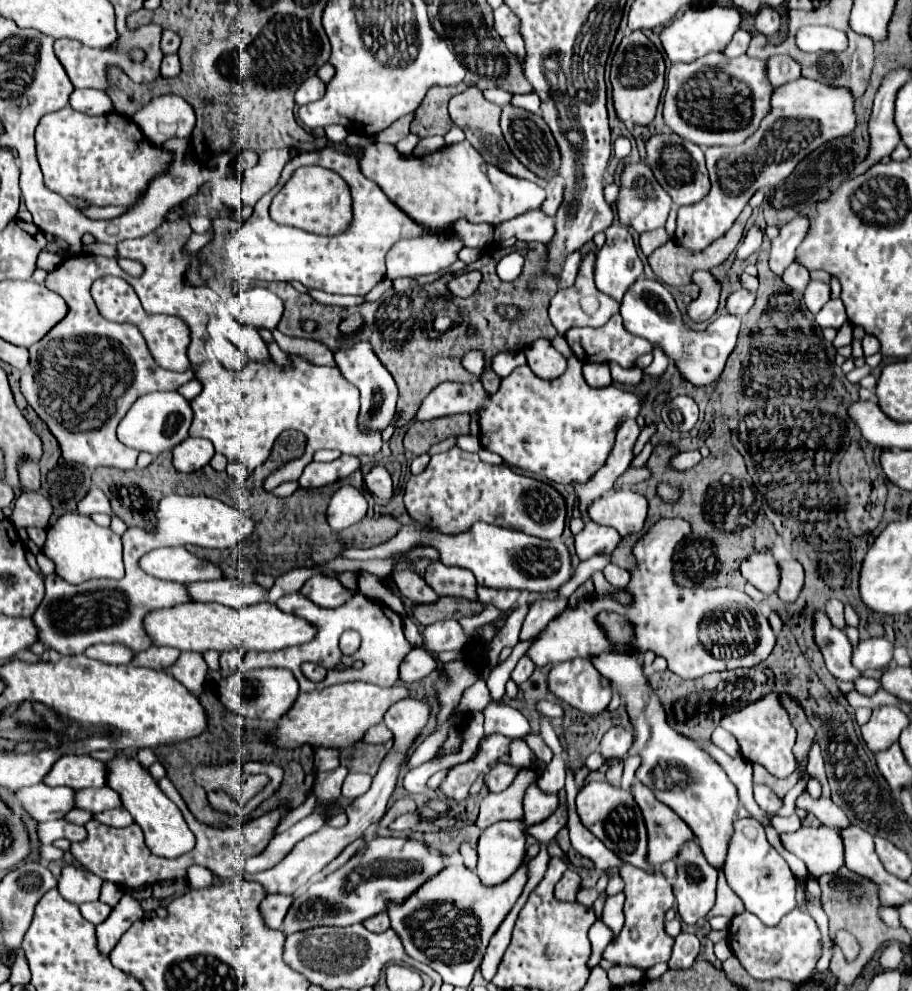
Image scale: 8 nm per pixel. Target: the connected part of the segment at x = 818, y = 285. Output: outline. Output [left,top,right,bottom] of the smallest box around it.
[804,281,830,313]

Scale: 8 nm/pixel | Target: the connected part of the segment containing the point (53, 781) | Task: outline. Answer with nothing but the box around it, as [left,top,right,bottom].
[44,755,106,791]

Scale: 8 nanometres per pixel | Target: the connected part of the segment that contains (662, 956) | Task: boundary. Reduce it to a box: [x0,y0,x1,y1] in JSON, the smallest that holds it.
[604,863,674,971]

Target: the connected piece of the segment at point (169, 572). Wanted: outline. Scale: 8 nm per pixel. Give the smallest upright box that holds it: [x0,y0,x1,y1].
[140,547,222,583]

